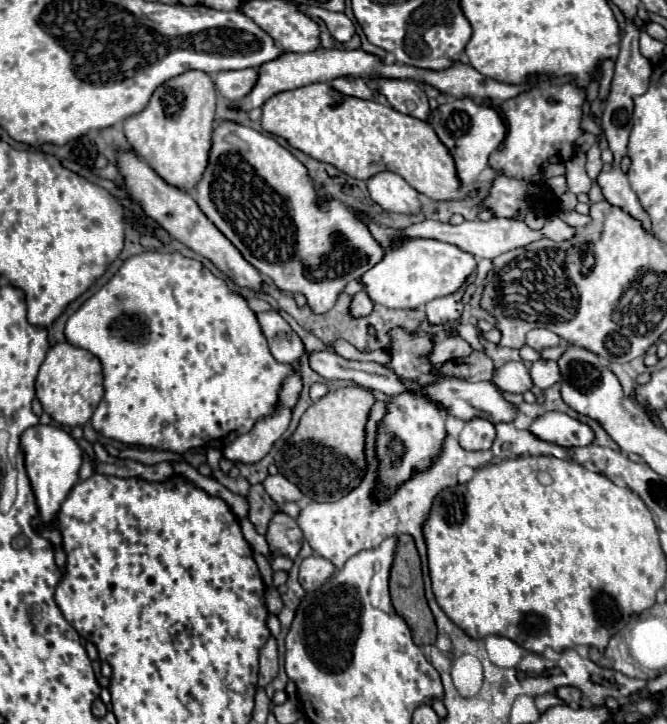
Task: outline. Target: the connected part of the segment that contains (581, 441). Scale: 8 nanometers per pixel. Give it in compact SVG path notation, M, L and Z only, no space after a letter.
M551 411L551 413L545 413L543 417L537 417L529 427L529 431L543 441L549 441L567 449L577 445L589 445L595 439L595 433L587 423L581 423L579 419L573 419L559 411Z

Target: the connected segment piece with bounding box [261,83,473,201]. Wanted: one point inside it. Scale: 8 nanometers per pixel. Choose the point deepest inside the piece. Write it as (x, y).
(360, 137)

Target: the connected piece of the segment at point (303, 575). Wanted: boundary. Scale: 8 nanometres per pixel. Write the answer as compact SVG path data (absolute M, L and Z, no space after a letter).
M311 555L301 561L299 583L305 591L313 591L313 589L321 587L333 575L333 571L335 571L335 567L331 561L323 559L319 555Z

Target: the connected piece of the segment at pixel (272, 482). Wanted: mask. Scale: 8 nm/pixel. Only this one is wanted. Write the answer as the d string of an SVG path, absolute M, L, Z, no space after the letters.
M267 475L263 487L277 505L283 505L287 501L299 501L303 497L301 491L293 483L289 483L283 475Z

